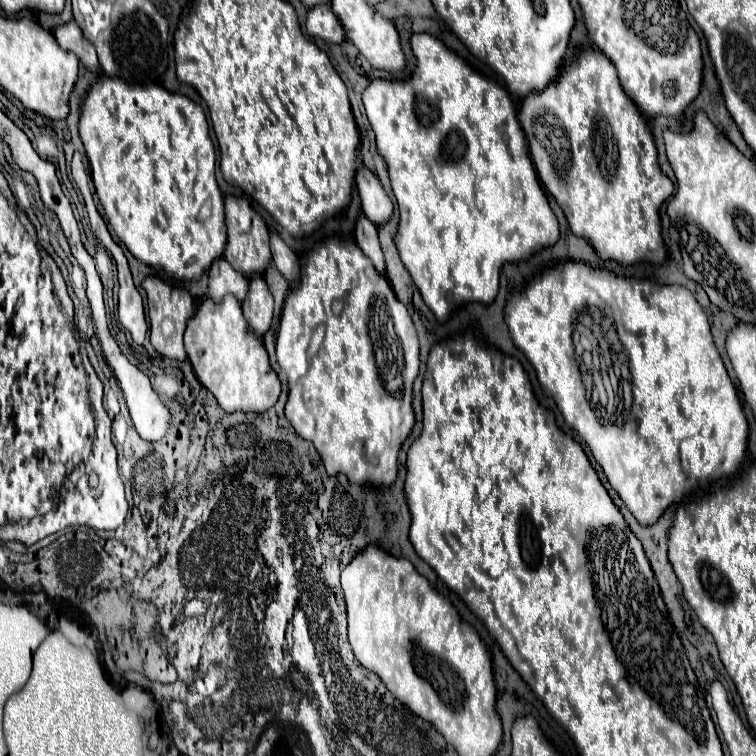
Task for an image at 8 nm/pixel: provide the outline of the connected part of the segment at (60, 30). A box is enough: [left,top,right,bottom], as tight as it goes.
[54,25,100,71]

